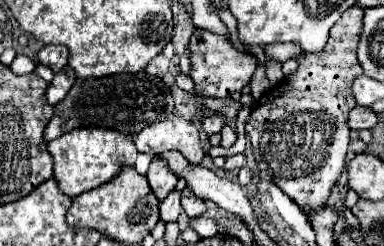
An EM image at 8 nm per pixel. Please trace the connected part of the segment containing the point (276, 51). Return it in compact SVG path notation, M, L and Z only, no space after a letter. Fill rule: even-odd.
M267 44L263 46L265 52L265 60L275 60L275 62L285 62L289 58L297 58L299 54L303 54L297 44L289 44L289 46L281 46L281 44Z

